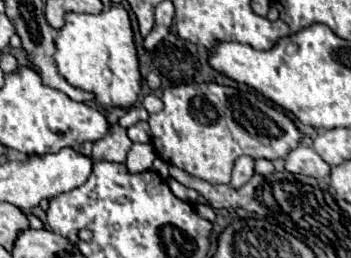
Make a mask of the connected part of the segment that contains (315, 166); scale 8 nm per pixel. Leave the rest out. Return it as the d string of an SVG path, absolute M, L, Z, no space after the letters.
M304 145L290 151L290 155L286 157L286 171L308 175L314 179L330 177L330 165L314 149L304 147Z

